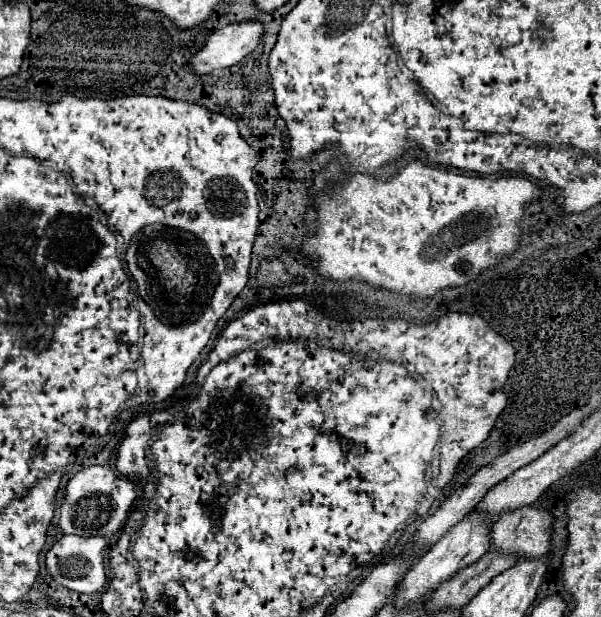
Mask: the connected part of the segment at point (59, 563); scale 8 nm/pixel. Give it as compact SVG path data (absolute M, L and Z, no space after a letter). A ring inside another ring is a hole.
M64 534L60 542L56 542L48 554L46 554L46 568L52 574L52 578L62 584L68 590L80 592L80 594L94 594L104 590L106 586L106 550L108 540L104 536L76 536L76 534Z

